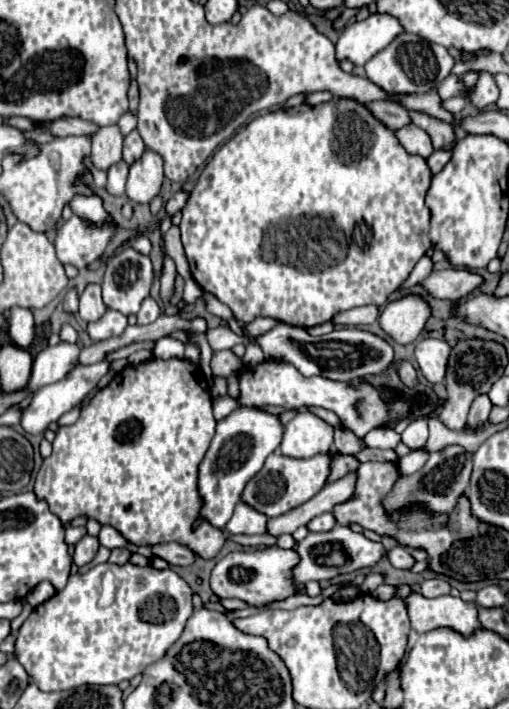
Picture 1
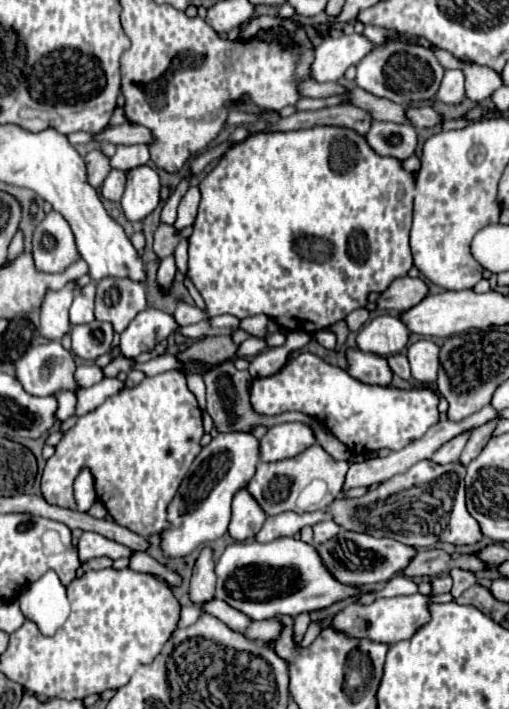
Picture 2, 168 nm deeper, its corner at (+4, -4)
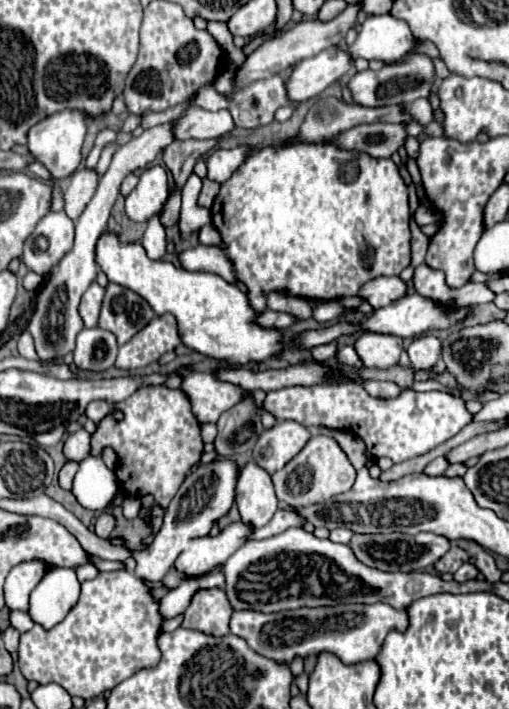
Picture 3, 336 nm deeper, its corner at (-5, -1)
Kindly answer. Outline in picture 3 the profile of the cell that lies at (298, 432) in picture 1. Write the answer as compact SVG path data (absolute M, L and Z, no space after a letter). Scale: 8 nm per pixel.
M281 420L261 434L253 448L253 460L273 474L275 470L281 470L293 456L297 456L309 438L309 428L293 420Z

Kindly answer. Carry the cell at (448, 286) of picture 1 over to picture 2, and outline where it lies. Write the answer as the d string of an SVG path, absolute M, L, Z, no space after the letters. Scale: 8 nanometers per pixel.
M400 277L394 279L386 291L380 293L376 307L382 311L402 311L402 309L410 309L412 305L416 305L416 301L422 301L428 295L428 287L424 285L424 281L420 281L418 277Z

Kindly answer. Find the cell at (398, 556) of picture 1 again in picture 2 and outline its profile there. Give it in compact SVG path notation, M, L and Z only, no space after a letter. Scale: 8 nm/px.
M420 549L412 559L412 565L404 569L406 577L436 577L450 573L456 567L454 559L442 549Z

